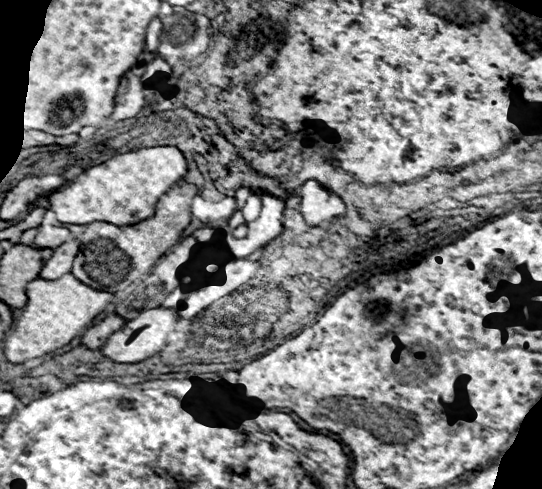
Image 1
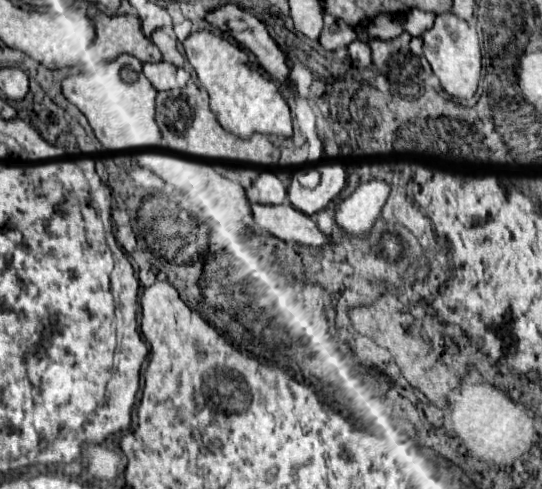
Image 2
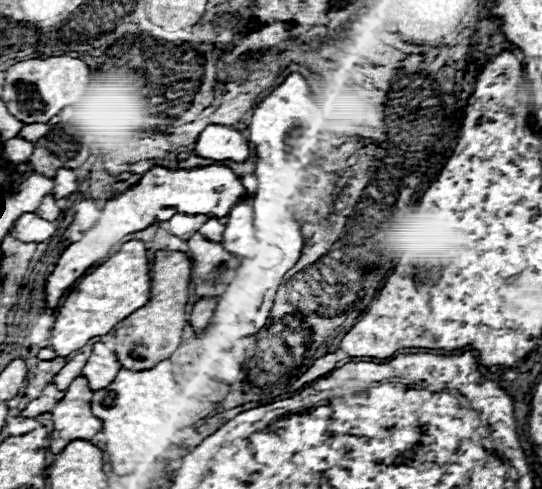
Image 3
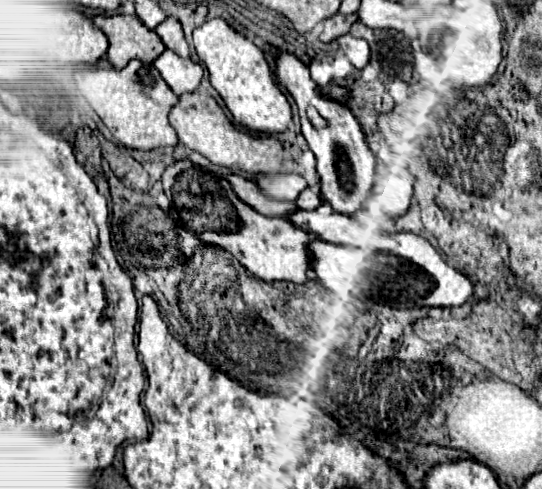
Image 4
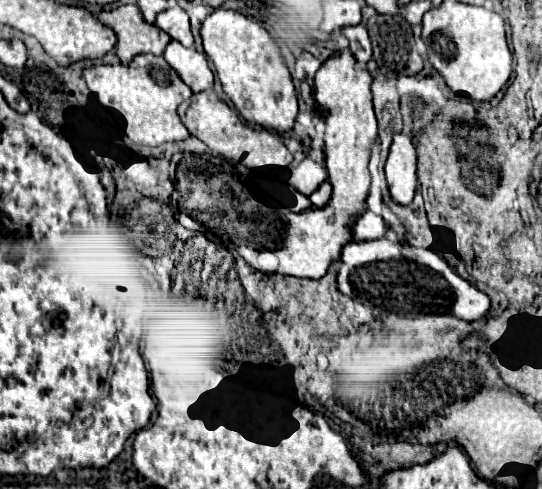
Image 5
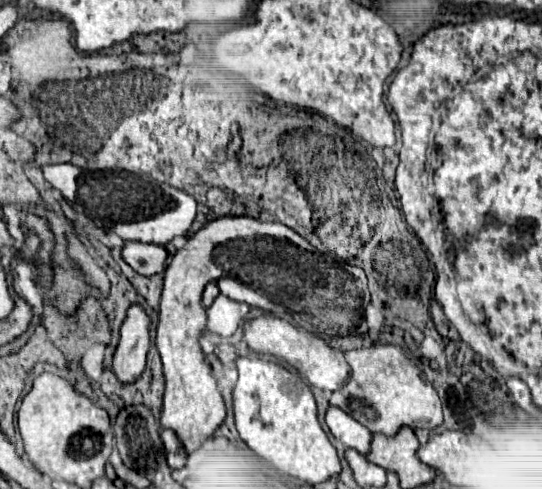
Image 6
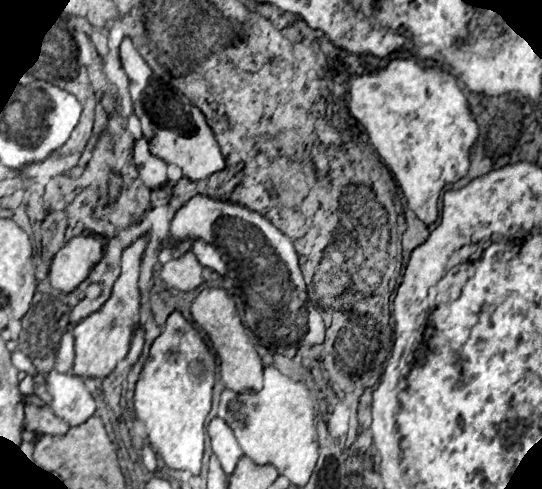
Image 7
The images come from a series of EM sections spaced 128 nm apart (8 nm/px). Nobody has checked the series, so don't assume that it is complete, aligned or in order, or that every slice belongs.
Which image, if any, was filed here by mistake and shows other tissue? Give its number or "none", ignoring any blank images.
none

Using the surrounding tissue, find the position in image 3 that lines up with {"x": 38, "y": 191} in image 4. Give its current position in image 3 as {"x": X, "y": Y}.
{"x": 241, "y": 474}

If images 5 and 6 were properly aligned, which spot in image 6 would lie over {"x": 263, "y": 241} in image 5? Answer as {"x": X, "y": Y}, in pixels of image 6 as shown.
{"x": 279, "y": 248}

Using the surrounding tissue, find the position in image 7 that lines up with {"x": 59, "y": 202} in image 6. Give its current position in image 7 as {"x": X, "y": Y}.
{"x": 123, "y": 87}

